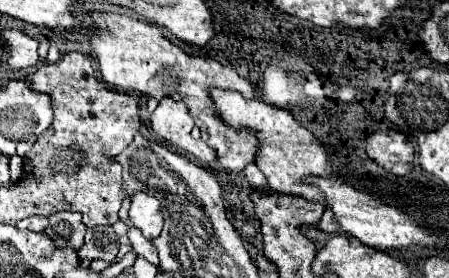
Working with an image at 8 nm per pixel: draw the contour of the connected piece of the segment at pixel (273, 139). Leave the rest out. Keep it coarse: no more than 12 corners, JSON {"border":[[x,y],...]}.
{"border":[[236,91],[210,95],[232,127],[258,131],[276,193],[330,209],[306,177],[336,177],[328,149],[290,111]]}

